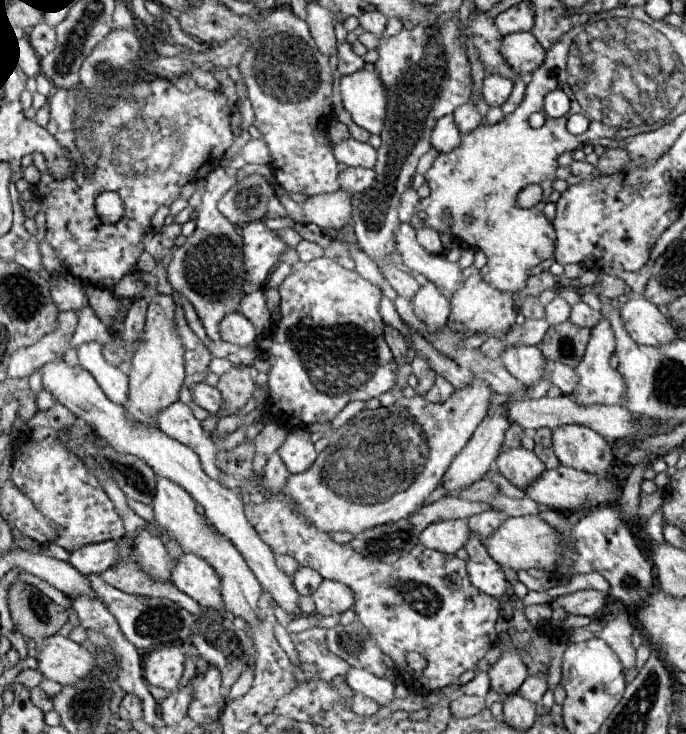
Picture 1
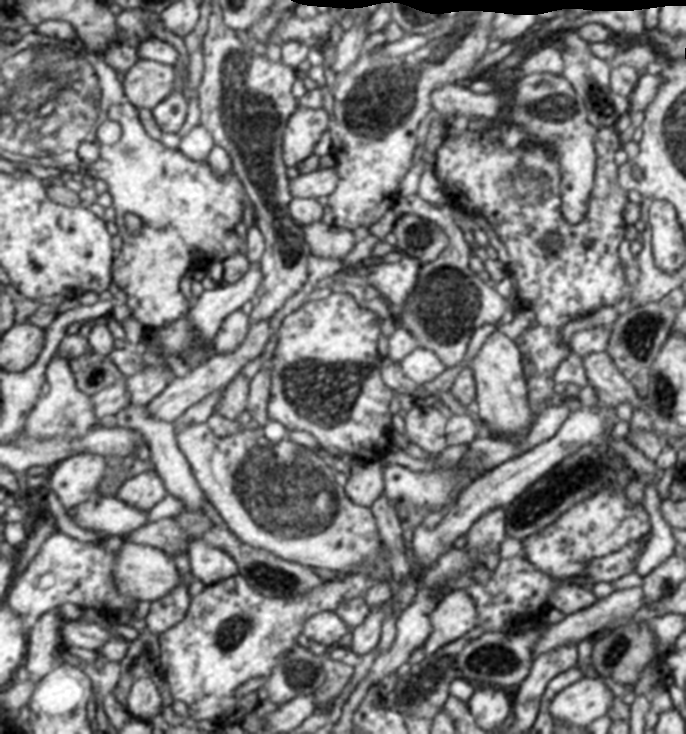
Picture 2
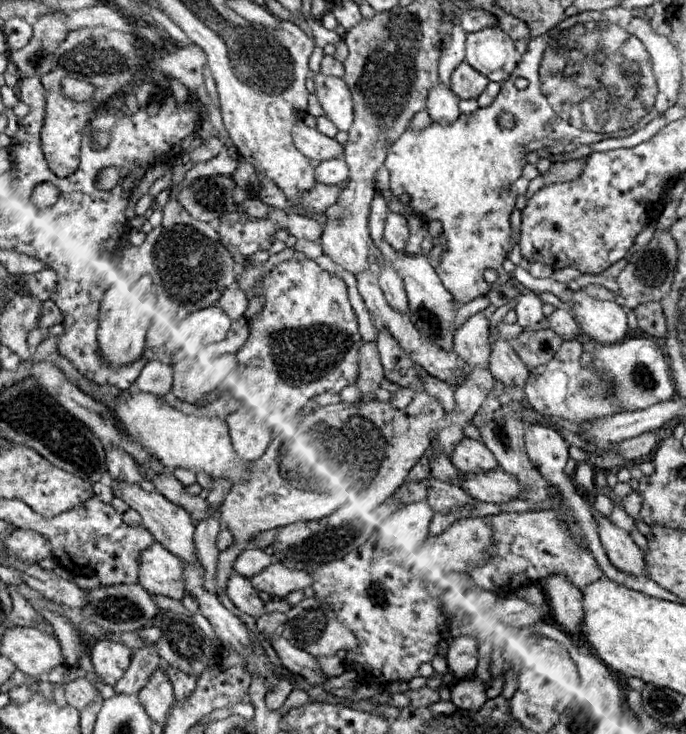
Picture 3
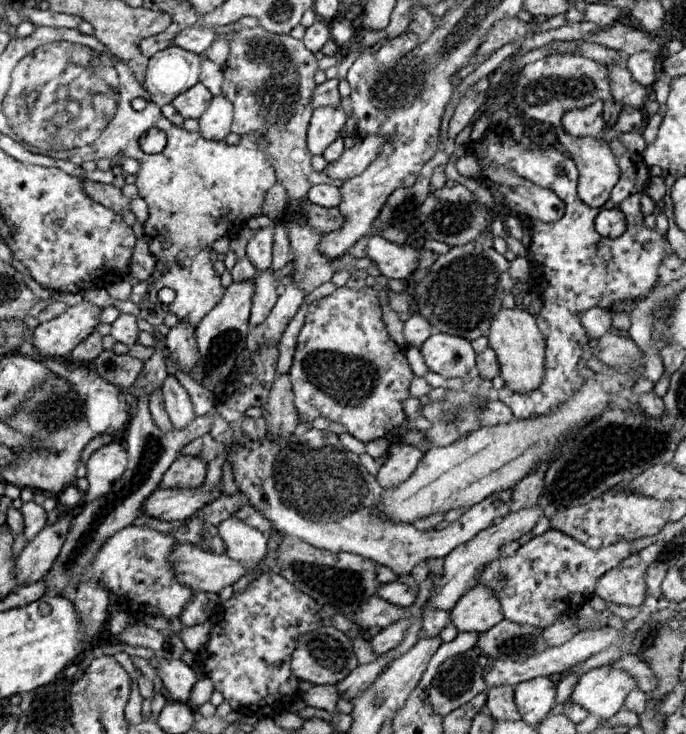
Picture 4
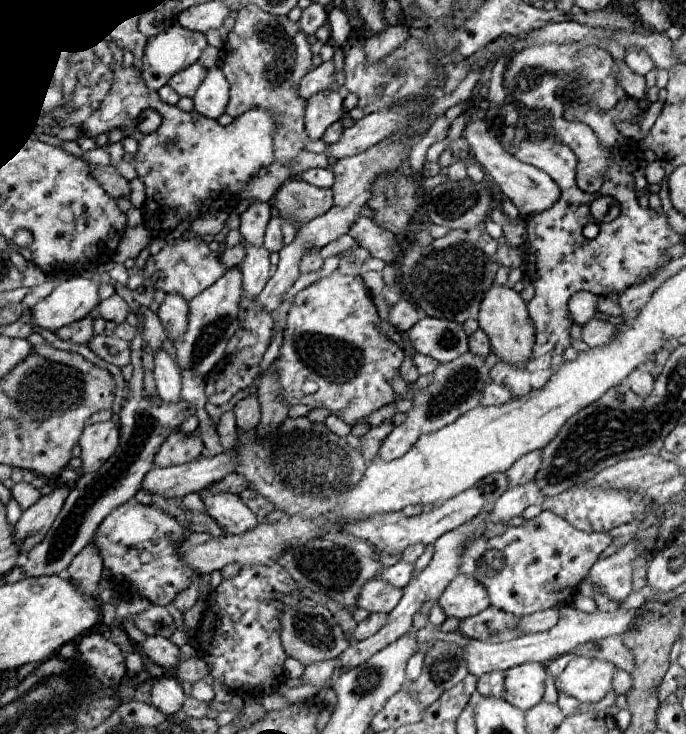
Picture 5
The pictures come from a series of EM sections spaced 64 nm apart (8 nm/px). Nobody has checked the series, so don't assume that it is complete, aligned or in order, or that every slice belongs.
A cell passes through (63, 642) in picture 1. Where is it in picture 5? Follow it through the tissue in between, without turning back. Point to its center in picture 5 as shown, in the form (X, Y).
(588, 679)

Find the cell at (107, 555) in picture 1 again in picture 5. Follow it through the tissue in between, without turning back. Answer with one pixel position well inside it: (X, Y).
(613, 575)

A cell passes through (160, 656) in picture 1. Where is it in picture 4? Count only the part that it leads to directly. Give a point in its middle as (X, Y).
(535, 698)

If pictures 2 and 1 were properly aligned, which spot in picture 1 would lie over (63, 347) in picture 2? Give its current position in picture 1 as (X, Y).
(599, 319)

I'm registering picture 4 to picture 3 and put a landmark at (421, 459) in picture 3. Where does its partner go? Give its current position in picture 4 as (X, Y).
(233, 481)

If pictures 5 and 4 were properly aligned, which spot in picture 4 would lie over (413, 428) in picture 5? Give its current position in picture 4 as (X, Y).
(420, 446)

